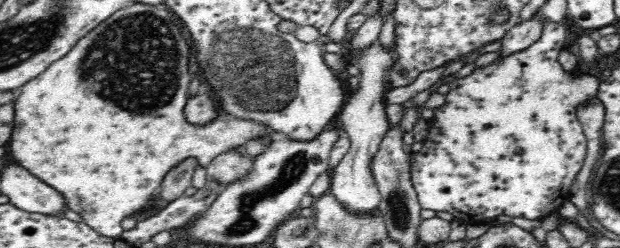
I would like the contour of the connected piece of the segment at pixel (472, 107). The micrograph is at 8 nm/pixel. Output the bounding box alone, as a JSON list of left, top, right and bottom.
[409,22,601,224]

